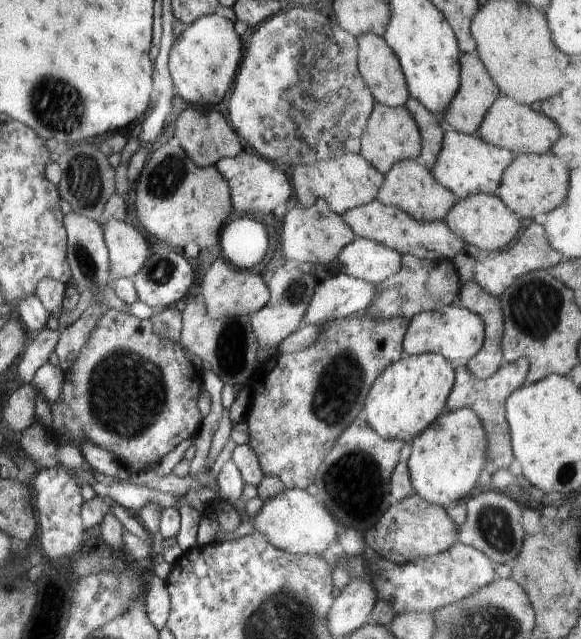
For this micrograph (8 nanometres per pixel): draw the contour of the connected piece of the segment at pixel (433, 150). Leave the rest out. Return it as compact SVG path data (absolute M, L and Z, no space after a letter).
M409 98L405 107L411 112L416 121L421 136L421 156L426 162L426 168L430 171L436 164L441 146L445 126L440 118L428 112L418 101Z

